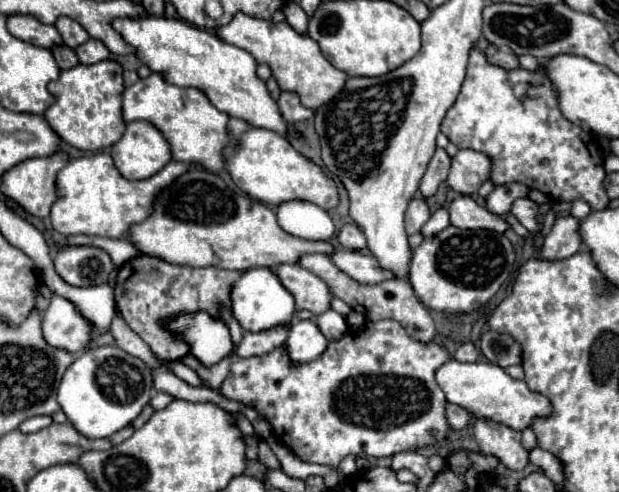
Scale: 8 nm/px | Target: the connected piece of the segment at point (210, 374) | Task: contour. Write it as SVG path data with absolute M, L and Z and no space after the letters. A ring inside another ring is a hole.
M233 353L227 355L225 359L221 359L217 365L211 365L211 367L201 365L193 355L187 355L183 361L185 361L185 365L189 365L191 369L195 369L195 371L199 373L199 377L201 377L209 387L219 387L221 381L223 381L223 379L227 377L227 373L229 373L231 357L233 357Z

